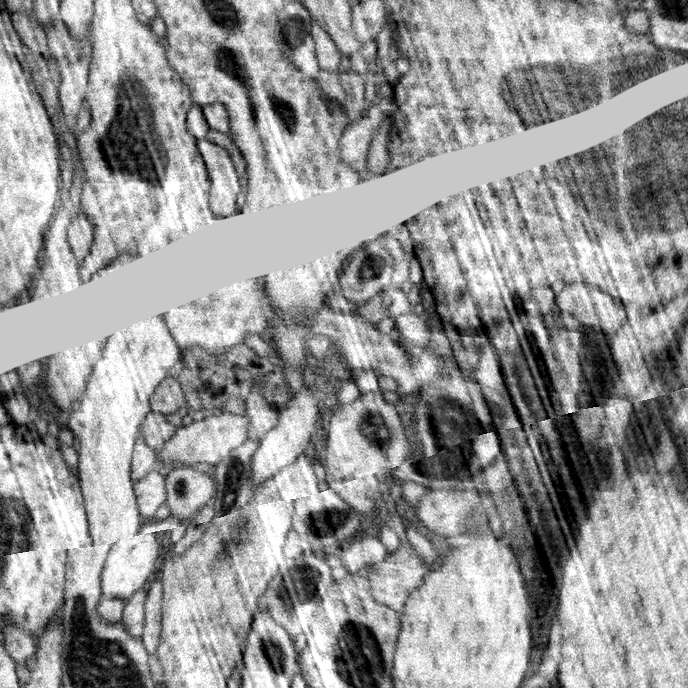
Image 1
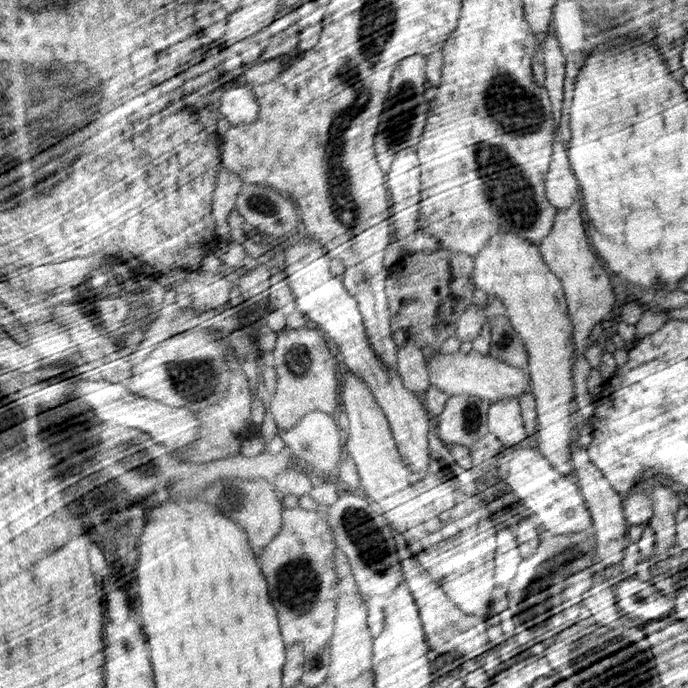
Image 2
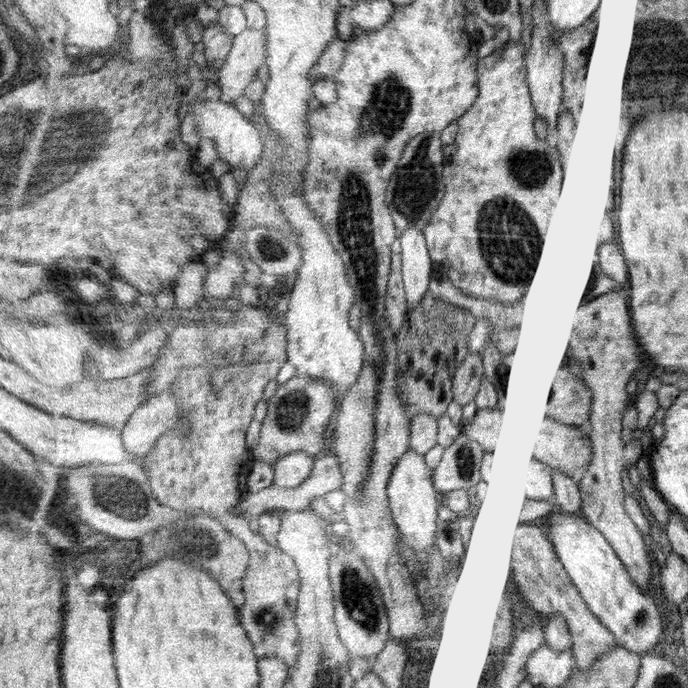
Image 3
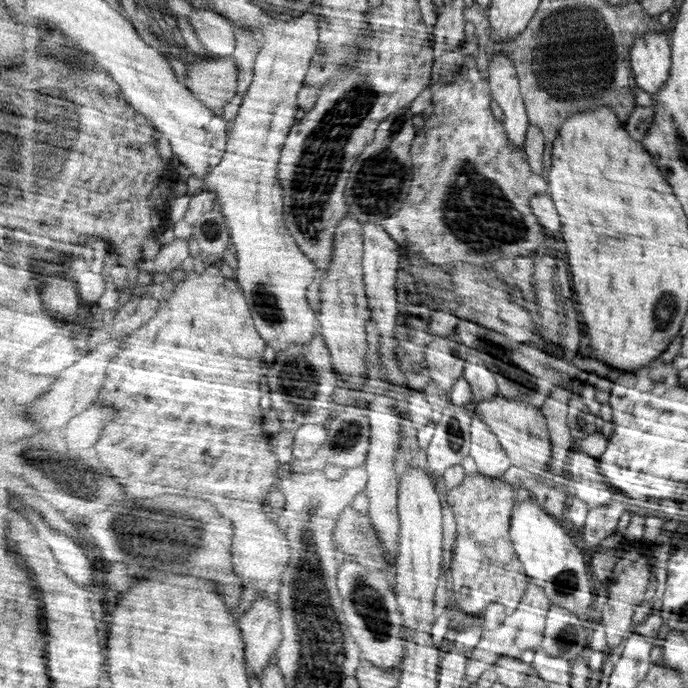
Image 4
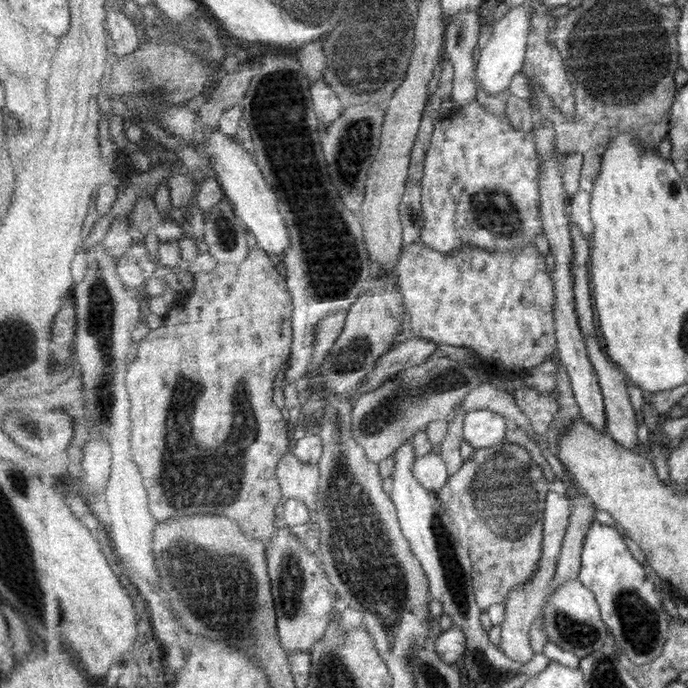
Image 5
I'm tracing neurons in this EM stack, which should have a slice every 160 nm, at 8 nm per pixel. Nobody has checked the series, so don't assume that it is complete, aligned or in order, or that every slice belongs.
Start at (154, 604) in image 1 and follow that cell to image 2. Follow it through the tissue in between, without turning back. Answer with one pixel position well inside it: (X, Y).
(508, 561)

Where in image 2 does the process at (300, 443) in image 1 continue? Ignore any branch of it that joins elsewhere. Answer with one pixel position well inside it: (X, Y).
(325, 301)

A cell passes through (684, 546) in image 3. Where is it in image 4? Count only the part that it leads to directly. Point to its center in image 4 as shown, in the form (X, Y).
(588, 483)

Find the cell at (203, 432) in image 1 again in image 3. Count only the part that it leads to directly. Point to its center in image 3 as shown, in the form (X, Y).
(564, 448)

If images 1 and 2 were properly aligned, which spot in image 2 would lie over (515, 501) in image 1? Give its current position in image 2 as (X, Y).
(136, 425)

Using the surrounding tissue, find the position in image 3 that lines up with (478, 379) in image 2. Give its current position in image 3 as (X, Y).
(482, 430)

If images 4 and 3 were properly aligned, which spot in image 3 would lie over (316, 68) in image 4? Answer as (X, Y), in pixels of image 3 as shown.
(331, 66)

